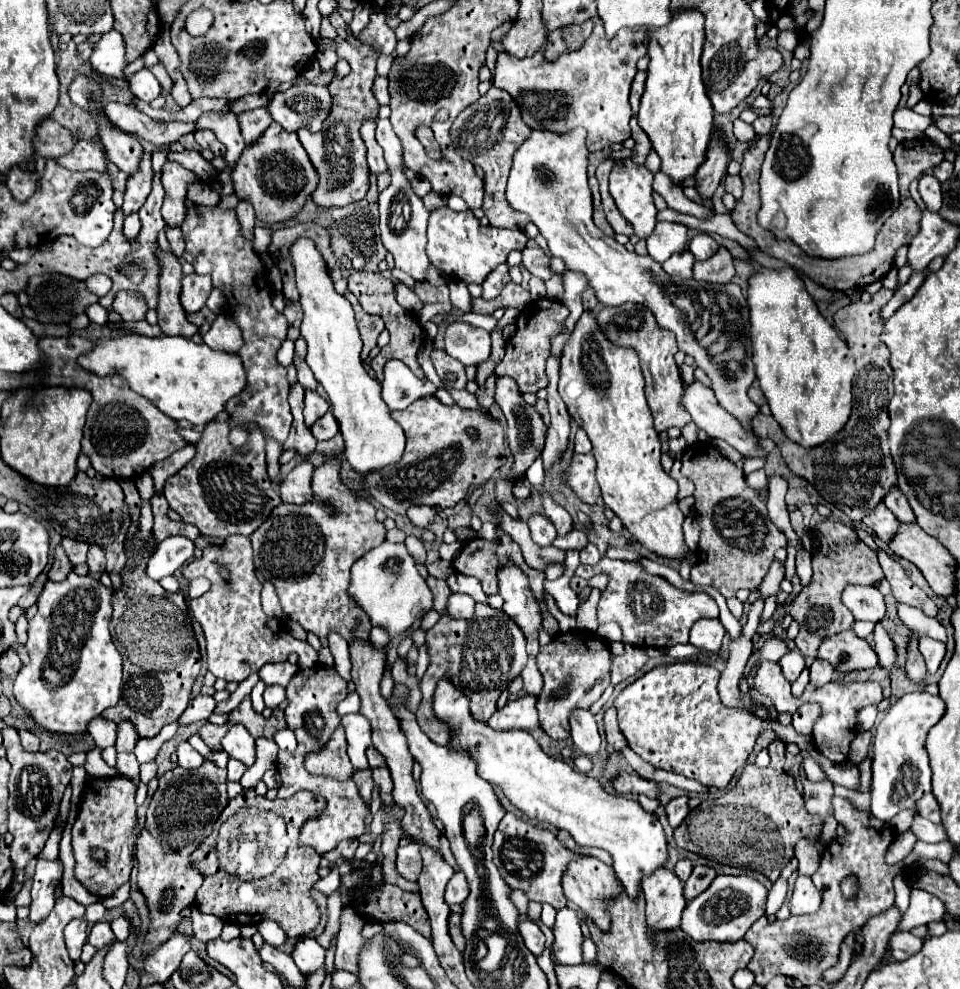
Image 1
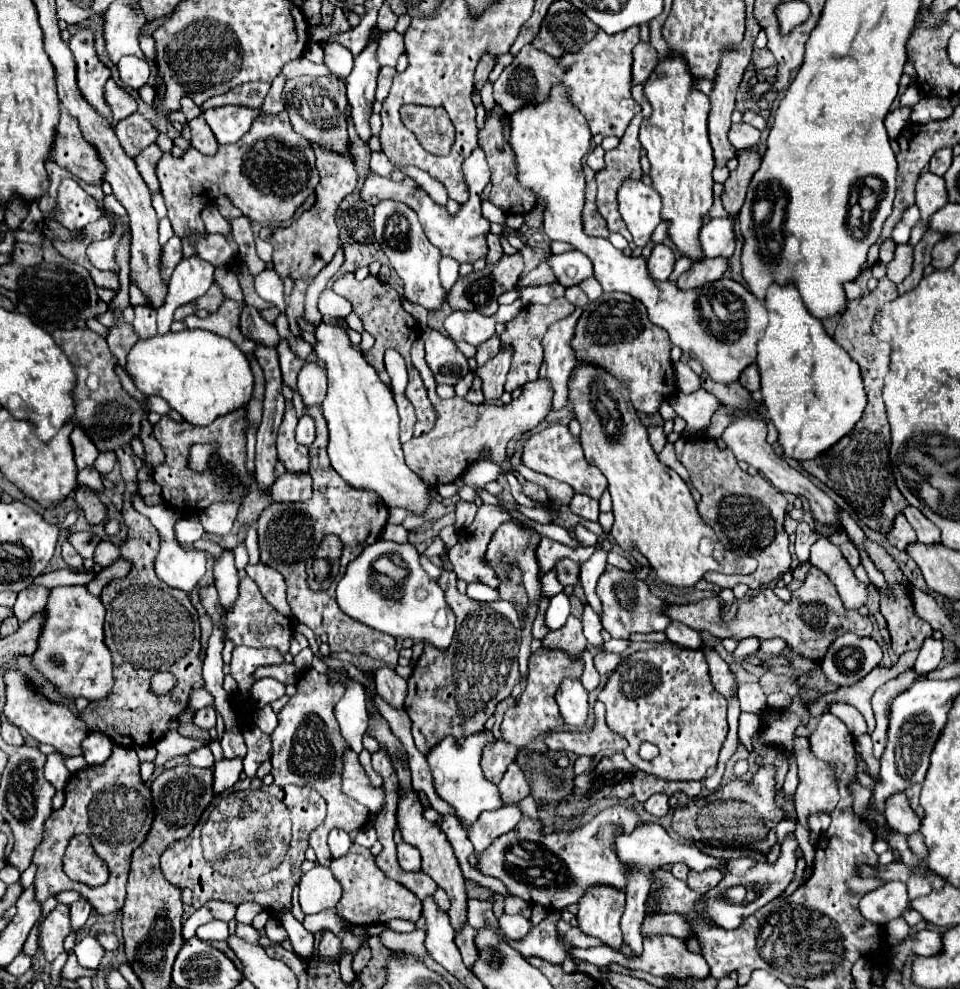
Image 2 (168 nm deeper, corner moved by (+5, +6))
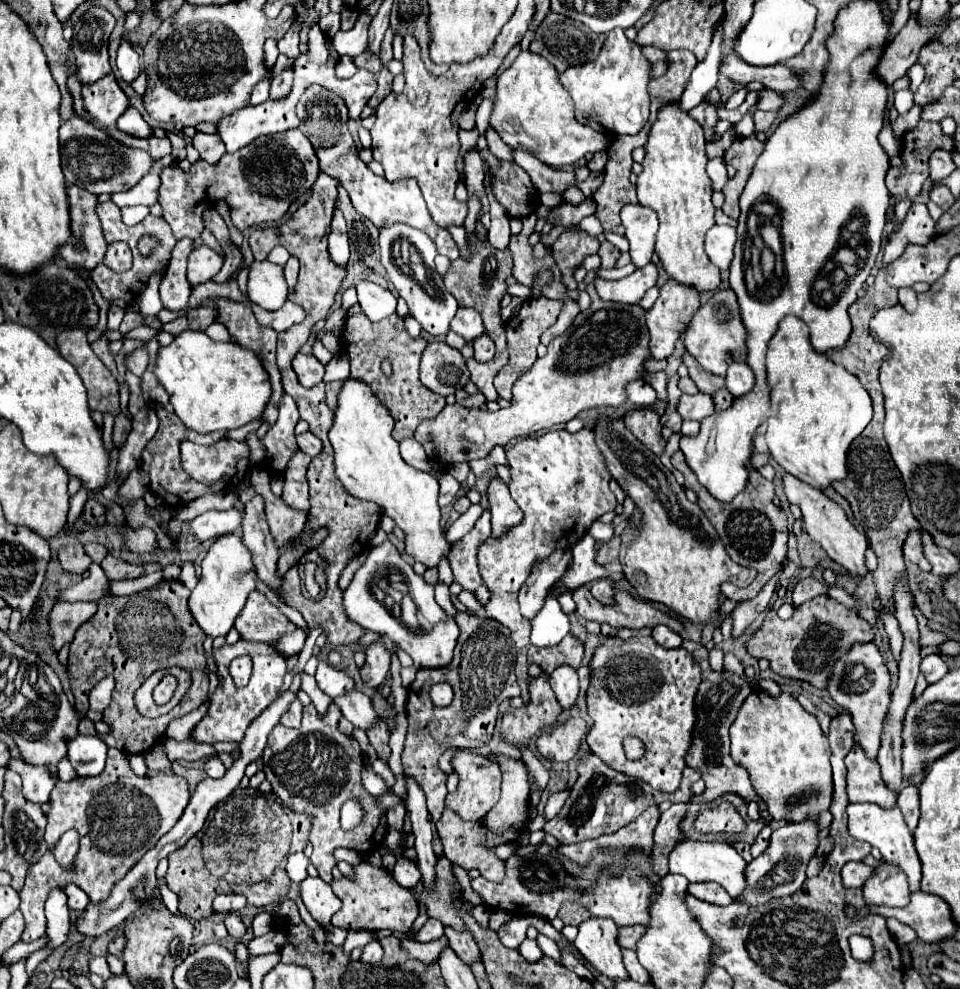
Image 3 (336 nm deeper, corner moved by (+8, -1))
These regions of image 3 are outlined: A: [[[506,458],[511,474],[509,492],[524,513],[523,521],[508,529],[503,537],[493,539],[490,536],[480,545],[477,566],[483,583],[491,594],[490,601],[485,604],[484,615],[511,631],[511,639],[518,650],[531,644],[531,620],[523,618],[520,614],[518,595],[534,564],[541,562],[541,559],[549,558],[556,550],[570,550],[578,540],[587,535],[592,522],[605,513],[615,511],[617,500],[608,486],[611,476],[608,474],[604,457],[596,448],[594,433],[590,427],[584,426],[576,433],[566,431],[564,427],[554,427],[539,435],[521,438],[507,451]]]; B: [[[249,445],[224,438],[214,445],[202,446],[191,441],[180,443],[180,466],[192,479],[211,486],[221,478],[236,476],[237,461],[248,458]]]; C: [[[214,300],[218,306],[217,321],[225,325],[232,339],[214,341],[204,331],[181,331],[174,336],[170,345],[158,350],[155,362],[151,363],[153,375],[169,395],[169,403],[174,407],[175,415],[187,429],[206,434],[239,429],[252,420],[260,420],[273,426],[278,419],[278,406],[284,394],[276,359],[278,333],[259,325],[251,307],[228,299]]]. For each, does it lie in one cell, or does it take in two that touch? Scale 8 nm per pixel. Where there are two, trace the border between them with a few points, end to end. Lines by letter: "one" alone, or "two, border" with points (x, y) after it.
A: one
B: one
C: two, border (231, 340), (248, 348), (267, 373), (270, 394), (259, 419)

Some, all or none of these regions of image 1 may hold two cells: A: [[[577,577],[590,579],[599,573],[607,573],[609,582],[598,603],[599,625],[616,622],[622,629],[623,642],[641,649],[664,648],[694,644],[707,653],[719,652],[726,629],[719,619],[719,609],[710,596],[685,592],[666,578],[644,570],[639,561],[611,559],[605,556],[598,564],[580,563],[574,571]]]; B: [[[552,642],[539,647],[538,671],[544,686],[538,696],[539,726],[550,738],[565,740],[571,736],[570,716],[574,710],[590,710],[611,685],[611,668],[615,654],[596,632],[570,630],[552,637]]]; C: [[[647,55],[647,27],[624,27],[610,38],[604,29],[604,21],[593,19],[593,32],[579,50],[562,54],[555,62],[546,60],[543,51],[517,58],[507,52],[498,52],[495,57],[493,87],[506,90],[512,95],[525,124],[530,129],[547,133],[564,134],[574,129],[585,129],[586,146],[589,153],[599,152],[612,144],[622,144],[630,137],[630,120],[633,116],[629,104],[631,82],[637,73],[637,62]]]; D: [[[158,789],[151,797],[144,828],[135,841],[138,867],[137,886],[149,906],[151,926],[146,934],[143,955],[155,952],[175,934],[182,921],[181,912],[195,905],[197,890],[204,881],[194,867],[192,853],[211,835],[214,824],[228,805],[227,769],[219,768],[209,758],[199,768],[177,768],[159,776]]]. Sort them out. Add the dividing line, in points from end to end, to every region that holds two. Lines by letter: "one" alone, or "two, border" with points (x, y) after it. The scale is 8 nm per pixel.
A: two, border (718, 618), (698, 619), (689, 630), (689, 643)
B: one
C: one
D: one

